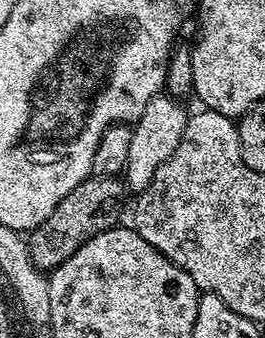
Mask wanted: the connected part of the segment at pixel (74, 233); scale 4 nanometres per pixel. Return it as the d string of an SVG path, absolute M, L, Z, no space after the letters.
M91 177L76 185L76 189L72 189L72 193L68 193L68 197L64 197L64 201L60 201L60 205L56 205L56 209L52 209L48 217L44 217L41 225L29 232L30 262L37 270L49 273L64 261L68 261L68 257L72 257L72 253L76 253L80 245L96 237L96 233L104 233L121 220L118 218L122 215L122 202L125 201L126 195L128 196L127 188L118 177Z

